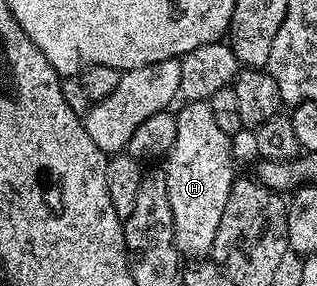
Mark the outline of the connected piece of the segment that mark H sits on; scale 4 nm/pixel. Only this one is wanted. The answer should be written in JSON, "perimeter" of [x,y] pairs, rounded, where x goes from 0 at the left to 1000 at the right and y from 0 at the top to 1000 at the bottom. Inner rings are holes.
{"perimeter":[[[596,353],[580,364],[574,388],[555,392],[558,434],[552,437],[552,507],[539,507],[533,538],[514,570],[514,594],[527,619],[527,689],[539,703],[539,759],[546,762],[546,825],[558,846],[562,881],[574,895],[609,892],[596,899],[647,899],[669,881],[672,846],[678,843],[678,815],[691,801],[691,773],[703,773],[703,731],[716,720],[716,689],[729,675],[729,647],[741,622],[735,601],[735,497],[738,490],[716,465],[703,465],[703,451],[691,451],[691,434],[678,427],[678,406],[666,399],[656,357],[647,353]]]}

